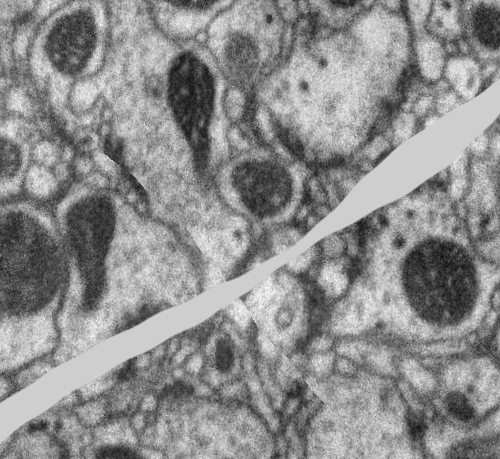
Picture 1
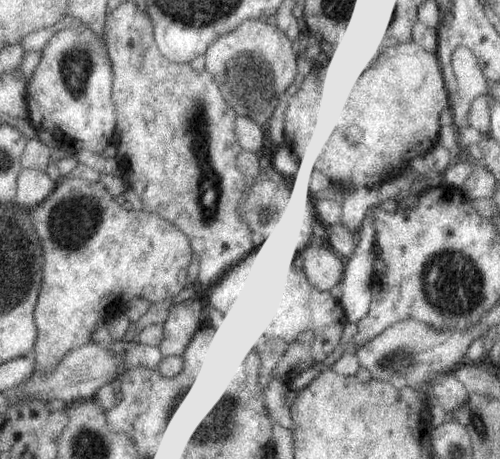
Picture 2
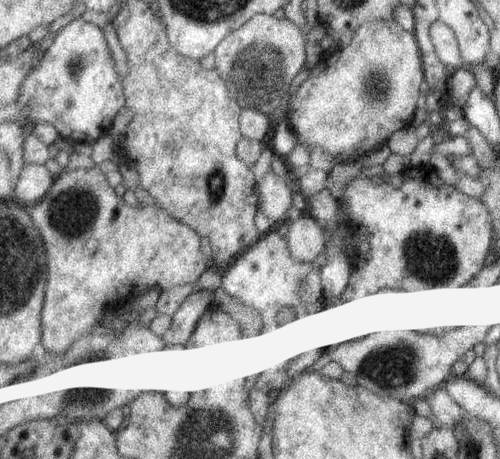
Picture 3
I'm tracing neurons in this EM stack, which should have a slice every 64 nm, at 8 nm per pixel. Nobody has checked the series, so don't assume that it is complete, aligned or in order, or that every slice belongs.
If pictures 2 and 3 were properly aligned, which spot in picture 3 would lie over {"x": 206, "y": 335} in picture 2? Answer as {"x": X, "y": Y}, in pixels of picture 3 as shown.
{"x": 219, "y": 324}

